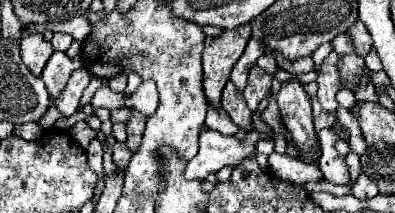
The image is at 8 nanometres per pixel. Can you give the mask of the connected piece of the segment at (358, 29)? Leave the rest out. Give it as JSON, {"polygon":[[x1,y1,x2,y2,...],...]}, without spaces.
{"polygon":[[357,21,353,27,349,27,349,31,347,31,347,33,353,37,357,53,359,53,361,57,365,57,365,55,369,53,369,49,371,49,371,37,369,37,369,33,367,33,365,25,363,25,361,21]]}

